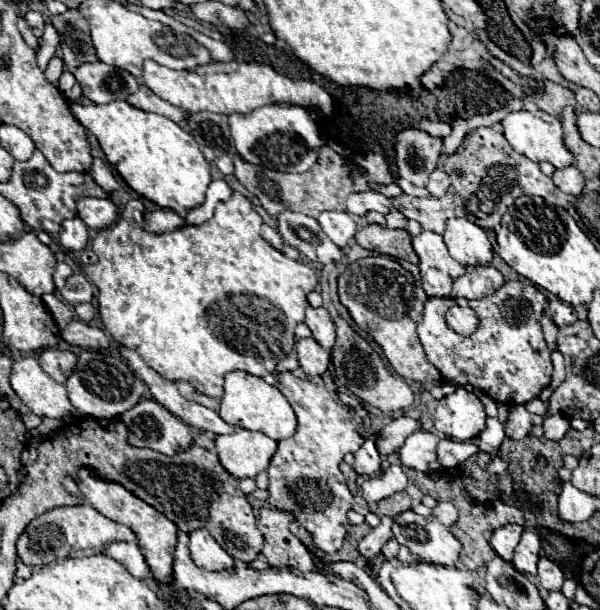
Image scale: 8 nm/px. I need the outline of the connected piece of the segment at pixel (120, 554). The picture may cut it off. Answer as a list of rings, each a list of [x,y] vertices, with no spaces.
[[[136,538],[136,542],[112,542],[112,544],[108,544],[108,546],[106,546],[104,550],[100,550],[100,552],[112,556],[114,560],[118,560],[118,562],[122,562],[122,564],[126,564],[126,568],[128,568],[128,572],[130,572],[132,576],[136,576],[136,578],[140,578],[140,580],[152,578],[150,568],[148,568],[148,564],[146,564],[144,556],[142,556],[140,546],[138,546],[138,538]]]

